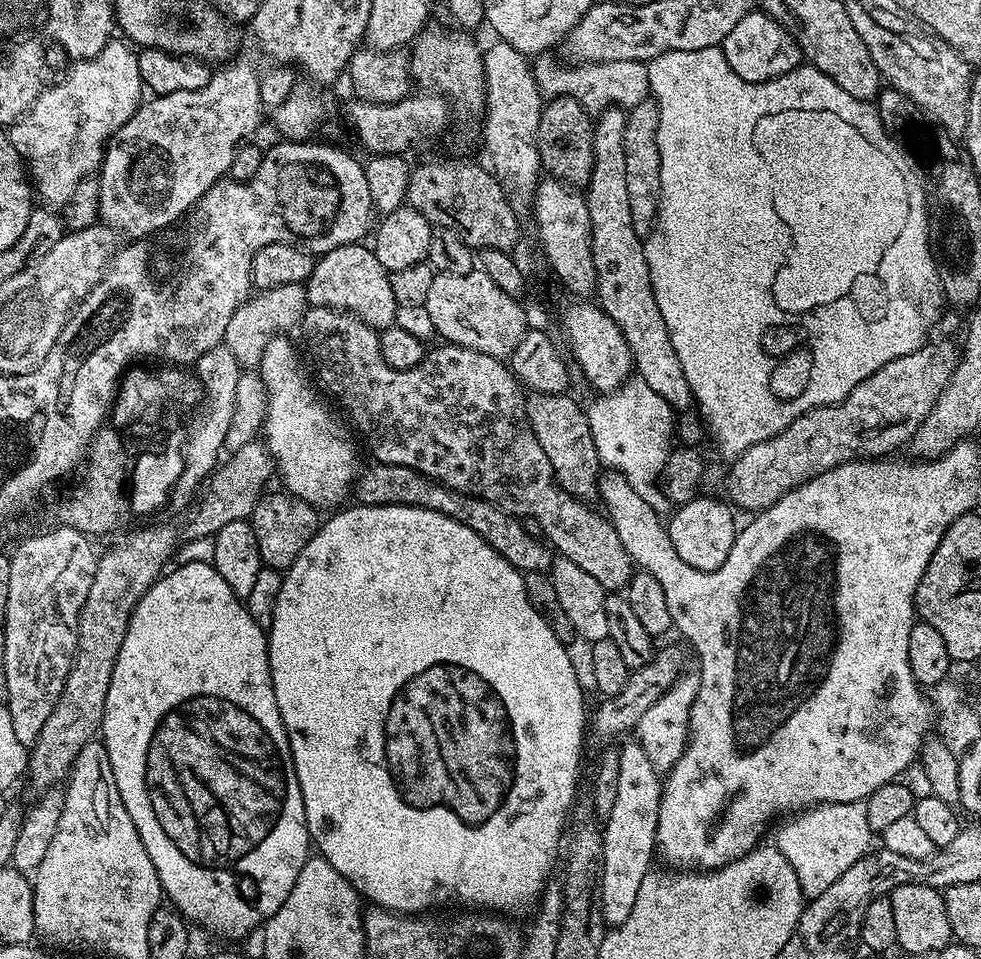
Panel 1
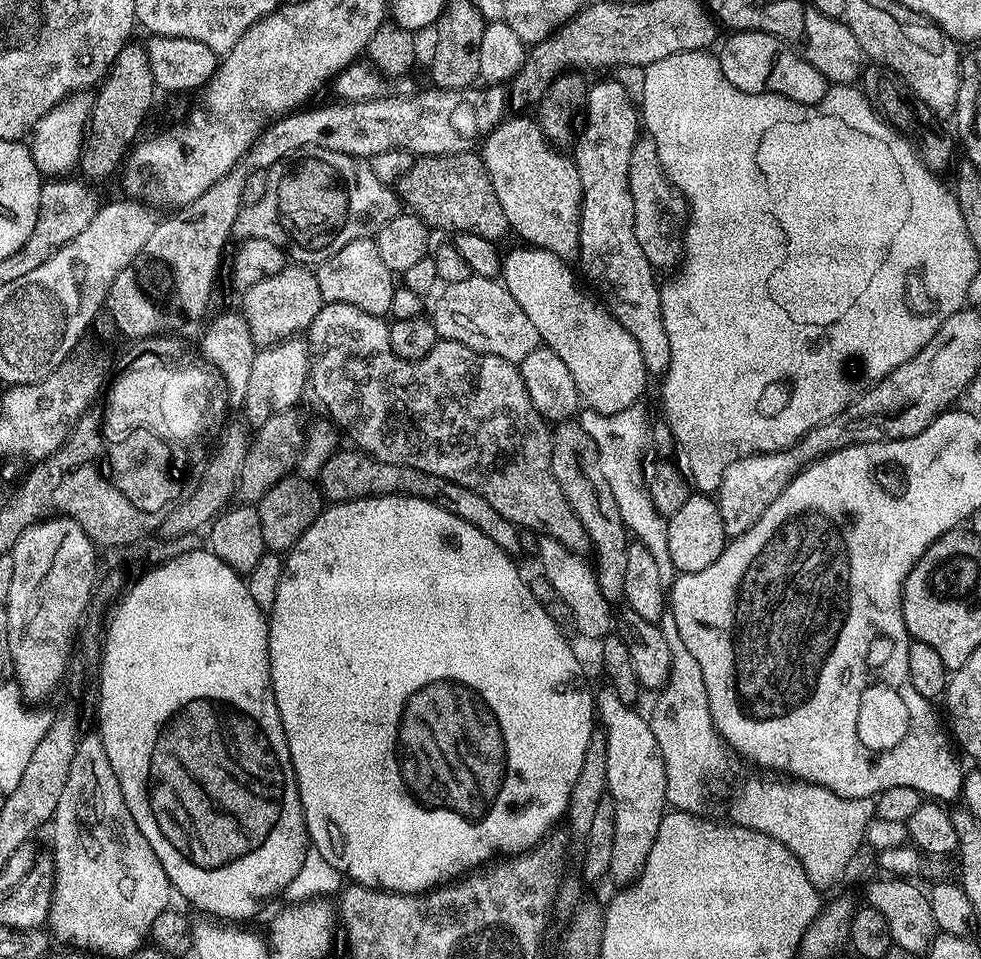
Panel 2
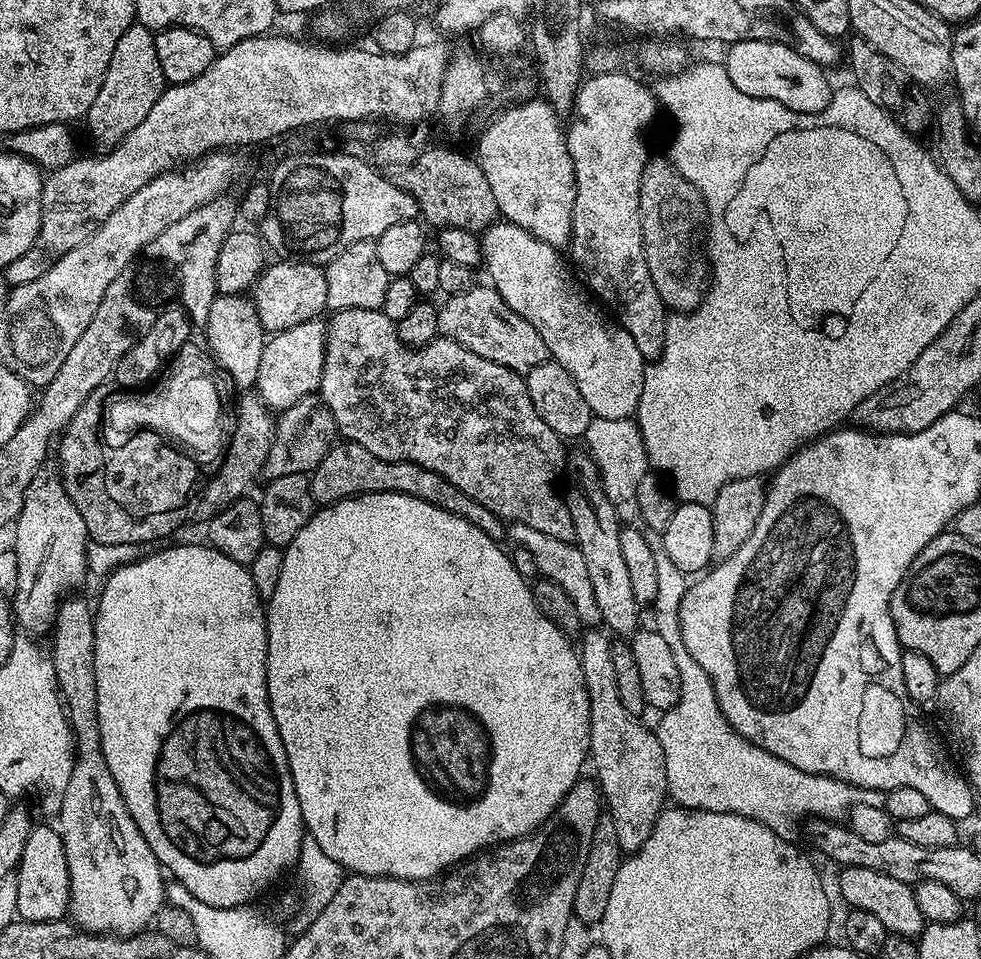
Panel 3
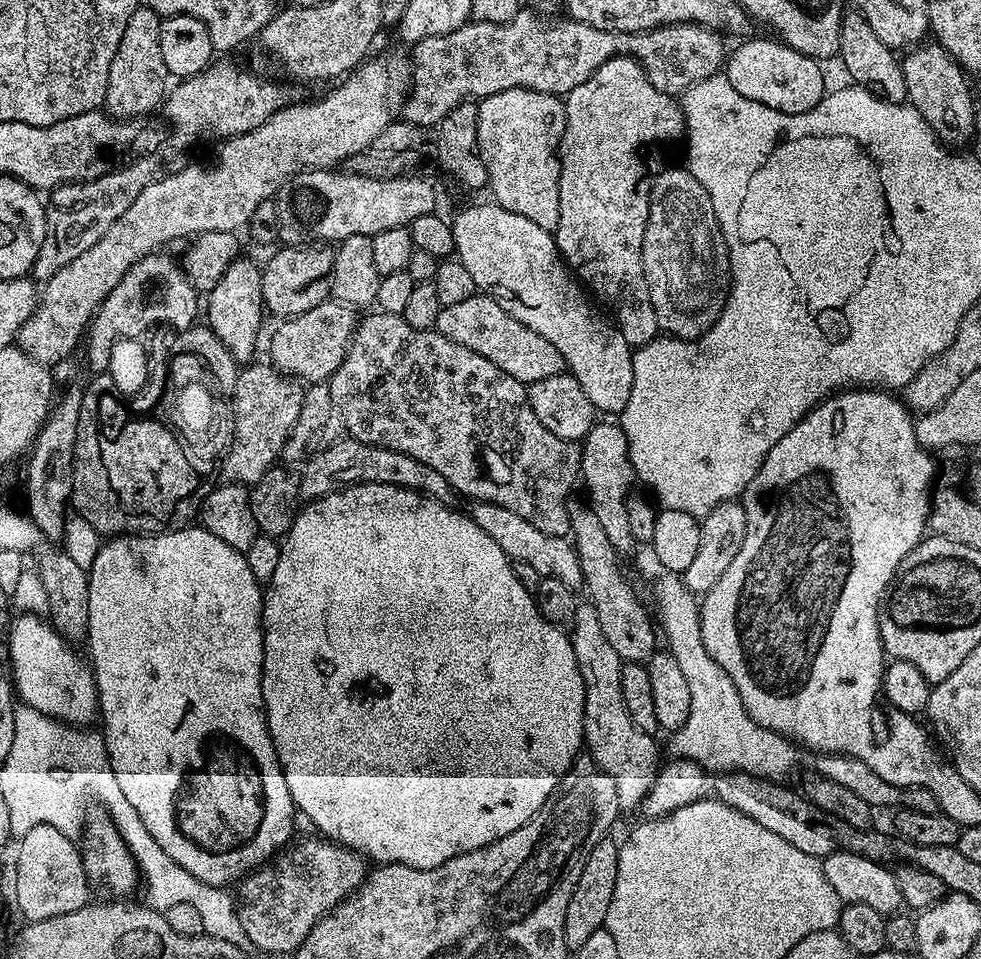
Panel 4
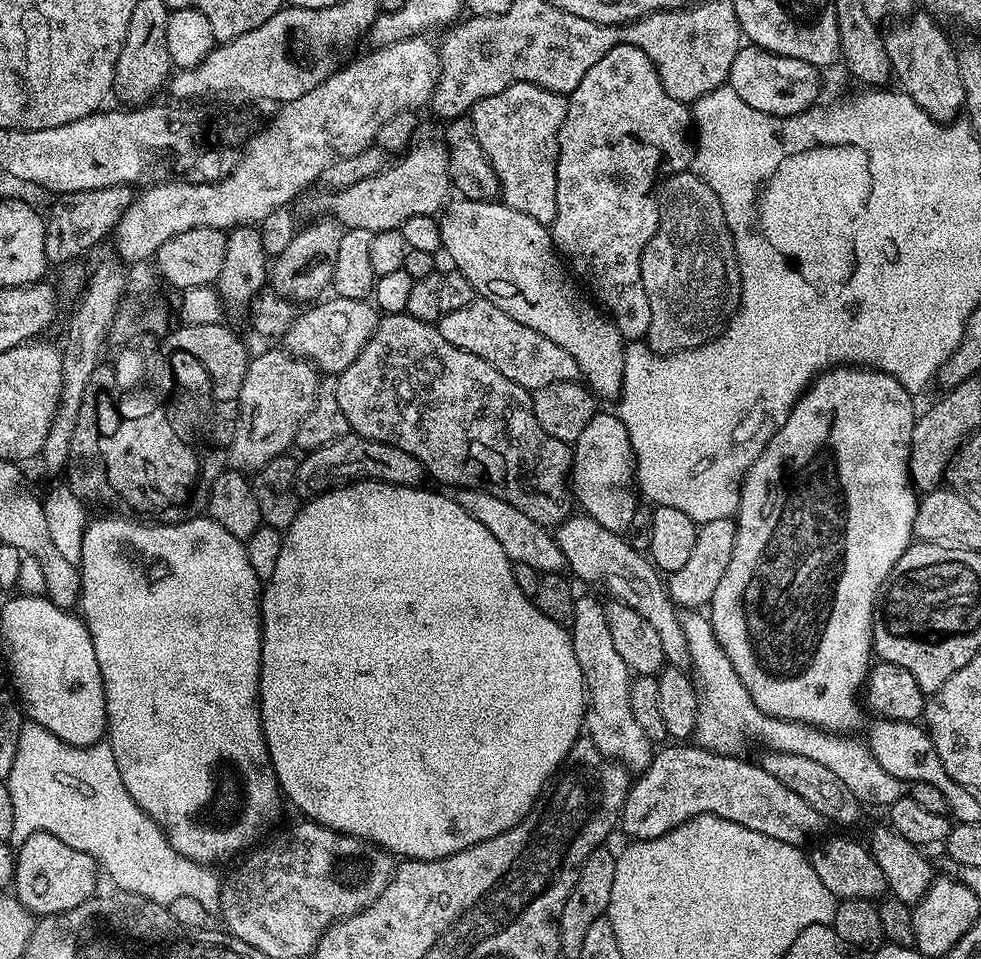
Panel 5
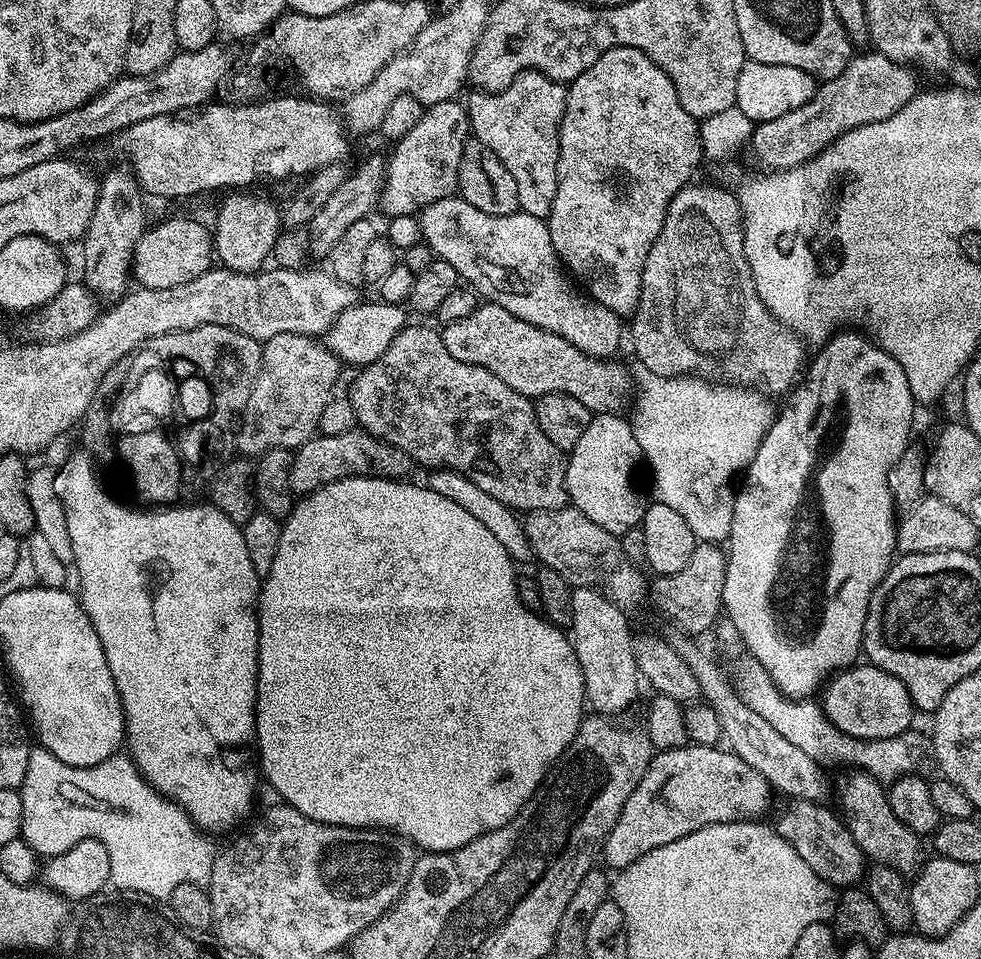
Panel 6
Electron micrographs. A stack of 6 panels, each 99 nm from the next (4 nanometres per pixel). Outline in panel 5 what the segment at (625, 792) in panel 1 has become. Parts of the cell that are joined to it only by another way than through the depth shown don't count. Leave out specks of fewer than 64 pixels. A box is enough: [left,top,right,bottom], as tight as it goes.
[570,595,654,774]

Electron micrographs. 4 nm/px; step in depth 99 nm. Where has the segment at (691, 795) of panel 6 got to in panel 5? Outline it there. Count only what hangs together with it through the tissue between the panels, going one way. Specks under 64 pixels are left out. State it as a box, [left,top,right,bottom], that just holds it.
[619,746,826,846]

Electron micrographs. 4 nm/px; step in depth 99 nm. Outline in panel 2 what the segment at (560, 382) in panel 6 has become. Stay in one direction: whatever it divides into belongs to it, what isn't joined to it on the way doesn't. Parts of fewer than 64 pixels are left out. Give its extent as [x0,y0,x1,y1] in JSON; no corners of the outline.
[430,274,542,365]

